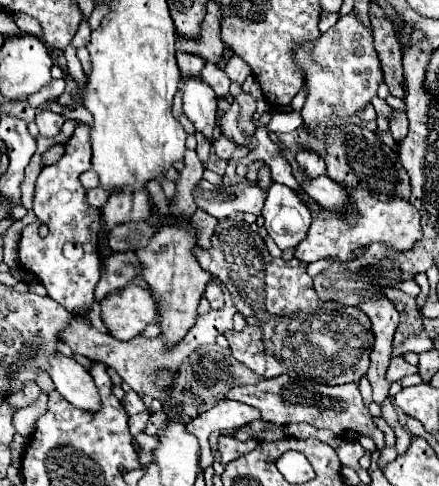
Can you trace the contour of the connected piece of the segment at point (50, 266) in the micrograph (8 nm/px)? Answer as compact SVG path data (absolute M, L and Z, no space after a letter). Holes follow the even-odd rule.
M79 125L73 137L67 141L67 153L53 165L43 167L35 185L35 203L33 213L39 219L39 225L47 225L47 233L41 235L39 225L27 225L19 241L19 261L25 269L35 273L45 285L47 293L61 303L71 313L85 313L91 309L95 297L93 289L101 277L101 259L99 259L99 215L97 207L91 207L85 201L85 187L79 181L83 171L91 169L91 127ZM65 243L79 243L83 247L83 257L79 261L69 261L63 255Z

